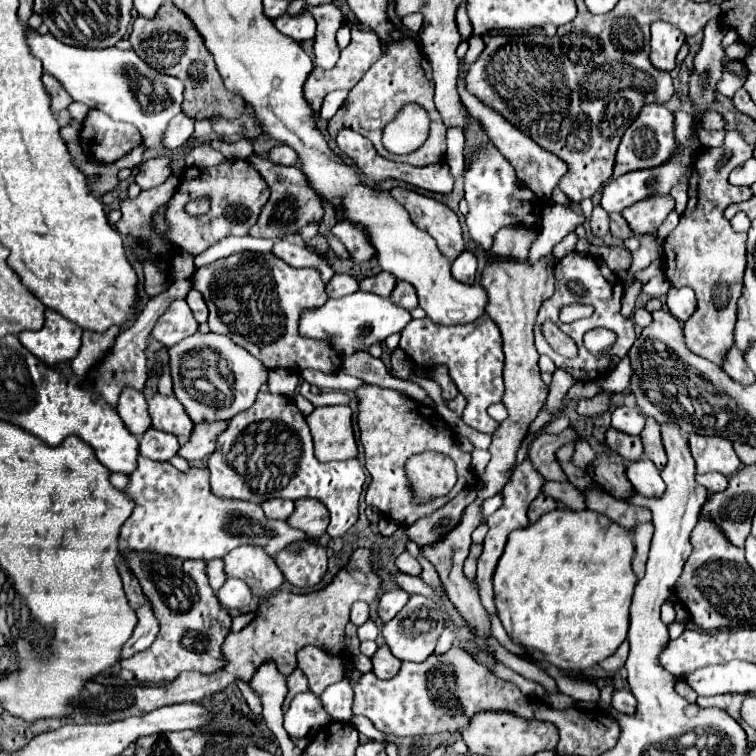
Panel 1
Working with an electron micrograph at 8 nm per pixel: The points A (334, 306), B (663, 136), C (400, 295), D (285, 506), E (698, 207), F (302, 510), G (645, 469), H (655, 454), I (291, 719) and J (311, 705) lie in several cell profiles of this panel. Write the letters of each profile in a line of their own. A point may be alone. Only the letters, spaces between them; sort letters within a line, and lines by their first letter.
A
B
C
D
E
F
G
H
I J

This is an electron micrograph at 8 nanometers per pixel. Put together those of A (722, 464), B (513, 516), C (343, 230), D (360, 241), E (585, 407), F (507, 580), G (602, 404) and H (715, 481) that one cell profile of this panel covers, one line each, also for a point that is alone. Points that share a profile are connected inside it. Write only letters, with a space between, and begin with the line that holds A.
A
B
C D
E G
F
H

